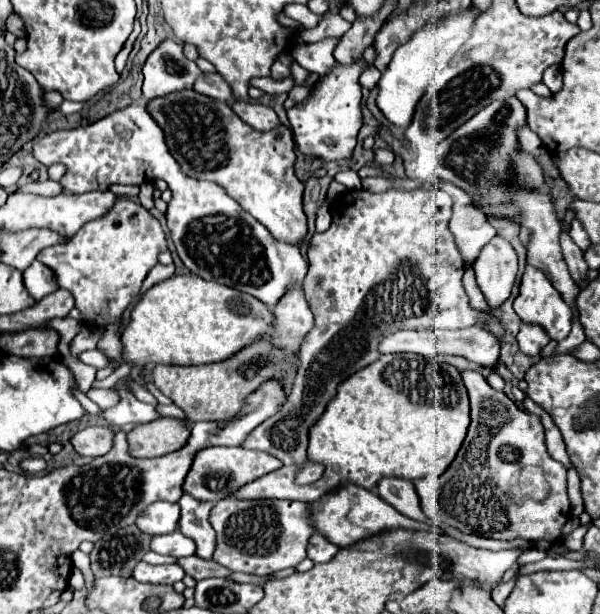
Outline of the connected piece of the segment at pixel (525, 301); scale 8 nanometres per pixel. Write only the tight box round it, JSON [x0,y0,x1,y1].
[514,265,572,341]

